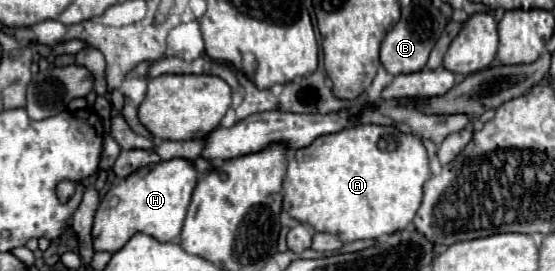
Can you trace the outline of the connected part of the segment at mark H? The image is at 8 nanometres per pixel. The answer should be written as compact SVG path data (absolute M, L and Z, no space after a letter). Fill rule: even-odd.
M187 159L161 161L131 173L127 179L113 185L101 199L91 231L93 249L117 253L135 233L145 233L161 243L177 241L195 183L197 171Z

